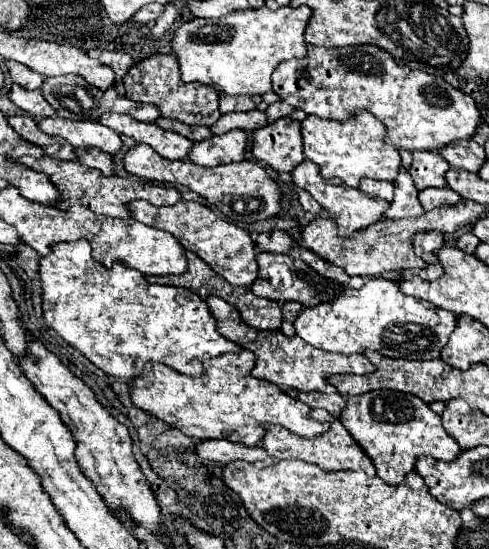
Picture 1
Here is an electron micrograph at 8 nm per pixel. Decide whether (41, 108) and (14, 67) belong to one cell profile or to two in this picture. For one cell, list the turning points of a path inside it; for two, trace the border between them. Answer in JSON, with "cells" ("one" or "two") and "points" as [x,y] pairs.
{"cells":"two","points":[[14,83],[19,84],[20,86],[22,86],[22,88],[25,88],[29,91],[40,89]]}

